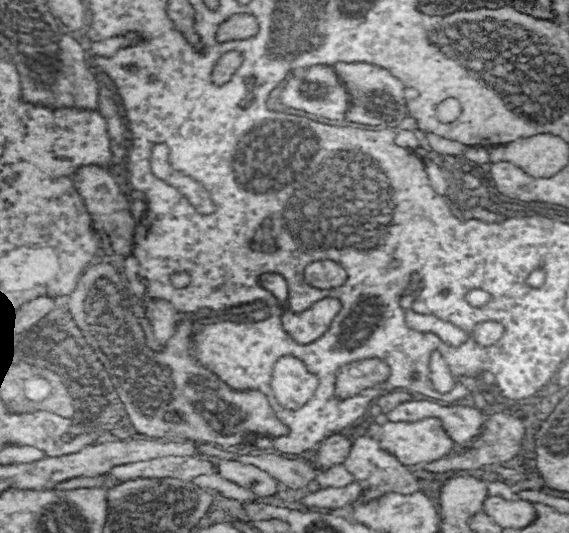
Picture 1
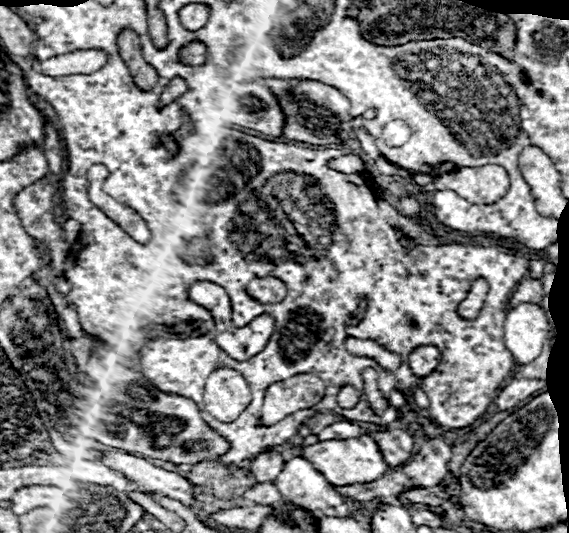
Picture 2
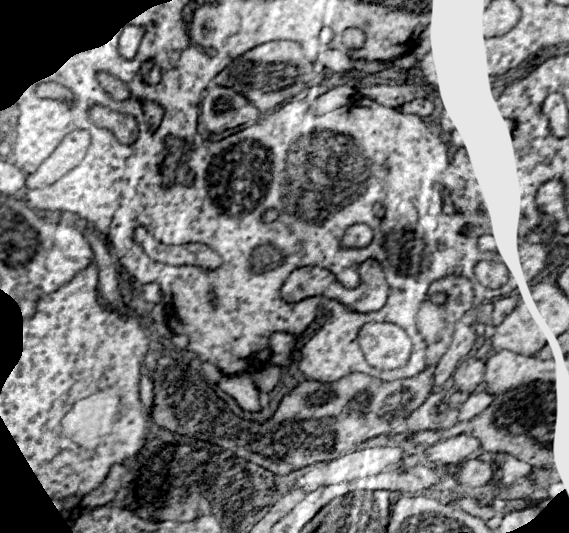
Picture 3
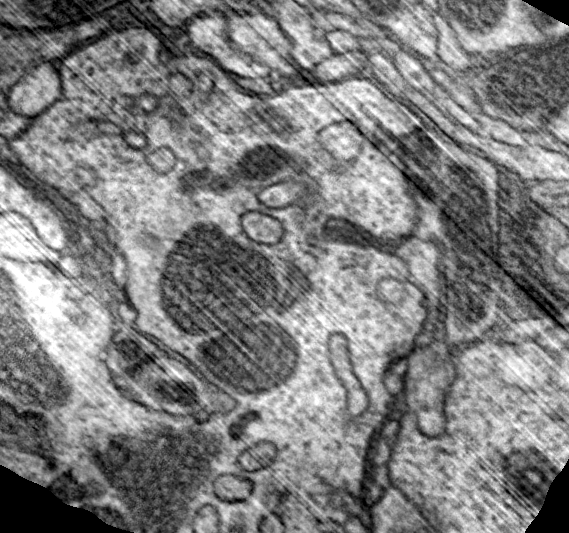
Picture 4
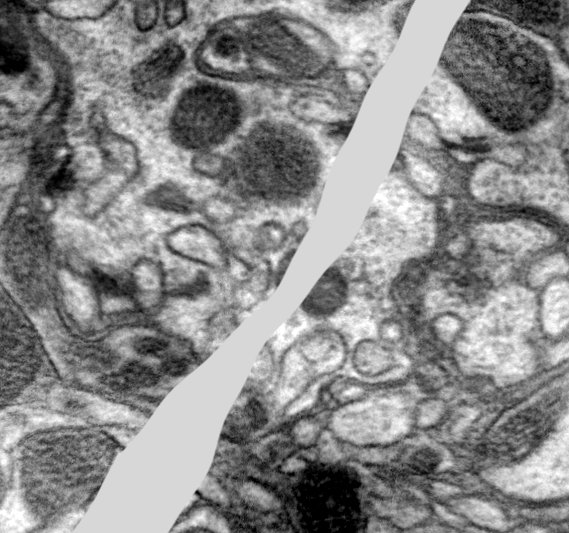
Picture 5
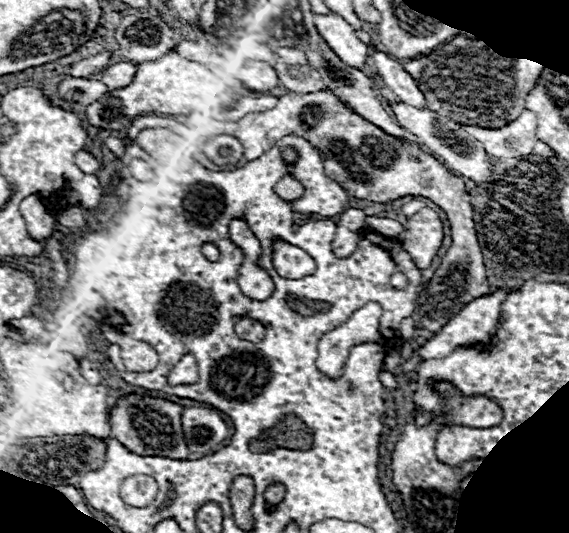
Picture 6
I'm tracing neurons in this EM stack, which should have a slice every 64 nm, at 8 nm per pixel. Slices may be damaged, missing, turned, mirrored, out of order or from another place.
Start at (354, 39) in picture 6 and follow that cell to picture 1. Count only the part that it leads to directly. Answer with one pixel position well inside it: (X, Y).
(330, 499)

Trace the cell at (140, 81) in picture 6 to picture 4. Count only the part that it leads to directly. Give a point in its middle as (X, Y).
(260, 34)

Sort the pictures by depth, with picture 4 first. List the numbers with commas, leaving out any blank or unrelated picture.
4, 1, 2, 3, 5, 6

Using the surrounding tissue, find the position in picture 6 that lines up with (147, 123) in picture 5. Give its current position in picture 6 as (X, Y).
(299, 386)

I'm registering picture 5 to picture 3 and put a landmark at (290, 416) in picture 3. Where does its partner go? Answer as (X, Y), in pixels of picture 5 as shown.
(109, 343)

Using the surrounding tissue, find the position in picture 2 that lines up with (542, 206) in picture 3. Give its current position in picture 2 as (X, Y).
(411, 364)

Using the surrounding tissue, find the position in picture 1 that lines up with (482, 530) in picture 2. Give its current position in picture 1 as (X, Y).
(556, 500)

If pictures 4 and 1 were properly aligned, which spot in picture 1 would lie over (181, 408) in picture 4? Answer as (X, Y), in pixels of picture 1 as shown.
(314, 78)

